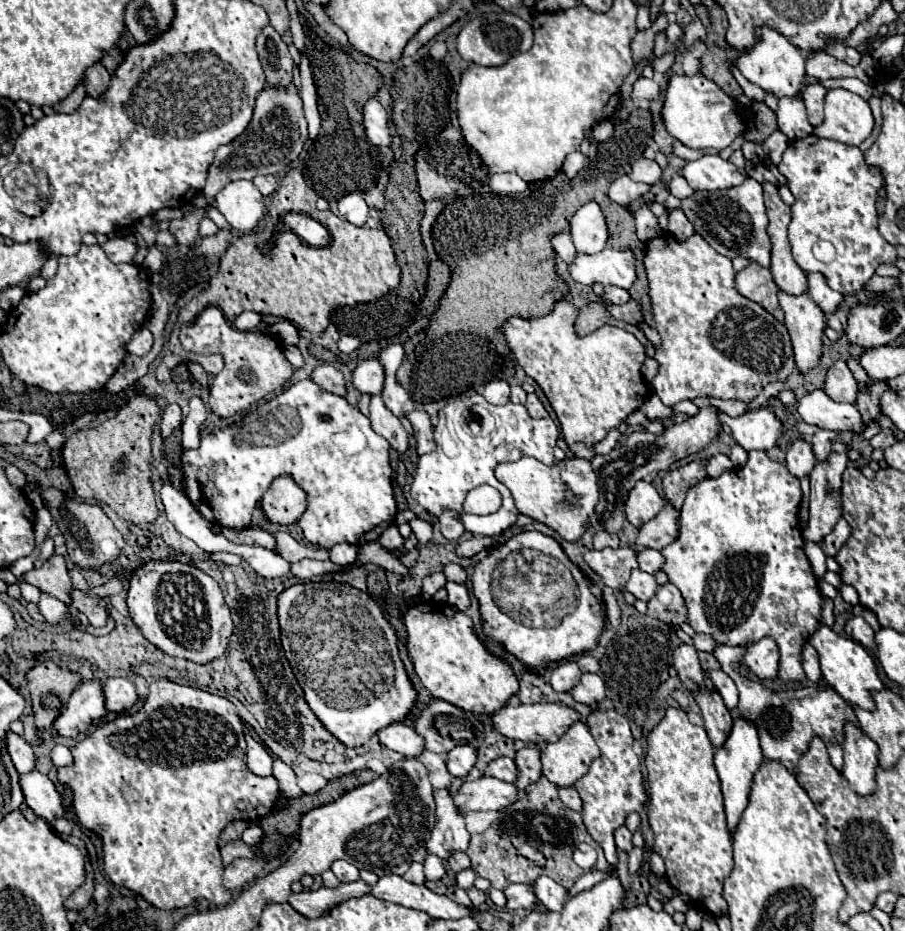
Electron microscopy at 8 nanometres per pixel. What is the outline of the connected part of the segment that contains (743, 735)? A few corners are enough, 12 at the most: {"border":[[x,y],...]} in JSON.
{"border":[[735,719],[715,751],[731,833],[763,763],[759,733]]}

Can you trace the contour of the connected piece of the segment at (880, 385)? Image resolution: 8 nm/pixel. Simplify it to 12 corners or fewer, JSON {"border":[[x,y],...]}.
{"border":[[883,381],[859,391],[857,409],[865,425],[879,417],[879,397],[887,391]]}

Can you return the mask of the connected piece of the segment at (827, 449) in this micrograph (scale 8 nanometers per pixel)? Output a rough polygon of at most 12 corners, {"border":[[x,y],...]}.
{"border":[[817,431],[811,447],[817,461],[827,461],[837,431]]}

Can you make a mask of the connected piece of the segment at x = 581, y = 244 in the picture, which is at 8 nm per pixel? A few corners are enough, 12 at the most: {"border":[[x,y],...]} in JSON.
{"border":[[595,201],[571,219],[577,253],[607,245],[605,217]]}

